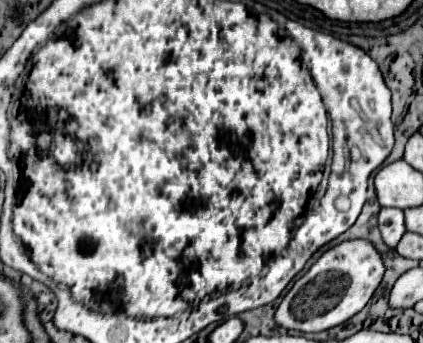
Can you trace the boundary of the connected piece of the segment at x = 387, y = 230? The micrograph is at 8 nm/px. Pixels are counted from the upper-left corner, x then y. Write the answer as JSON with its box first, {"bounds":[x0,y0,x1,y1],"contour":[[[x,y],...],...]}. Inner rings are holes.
{"bounds":[378,207,406,249],"contour":[[[382,207],[382,209],[378,211],[378,229],[380,229],[380,235],[382,235],[384,243],[394,249],[396,241],[398,241],[398,239],[404,235],[404,231],[406,231],[402,209]]]}

